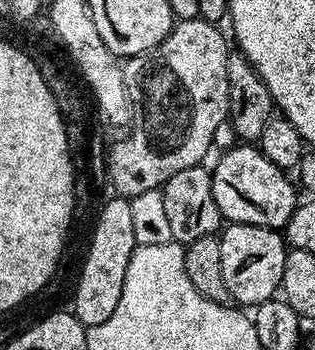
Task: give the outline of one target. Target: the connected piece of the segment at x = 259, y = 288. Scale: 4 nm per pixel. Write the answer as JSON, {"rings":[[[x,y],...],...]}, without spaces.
{"rings":[[[230,223],[220,235],[220,269],[230,299],[246,309],[257,309],[279,294],[288,244],[273,227]]]}

